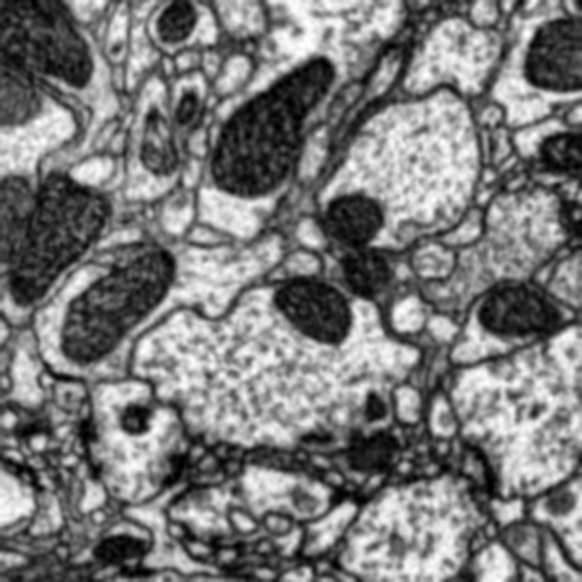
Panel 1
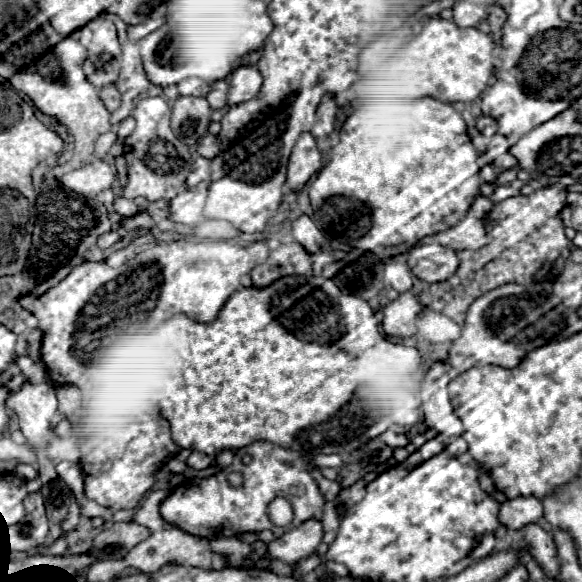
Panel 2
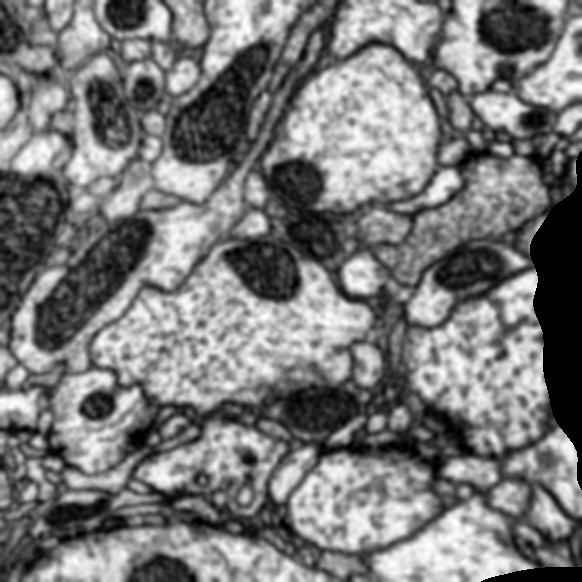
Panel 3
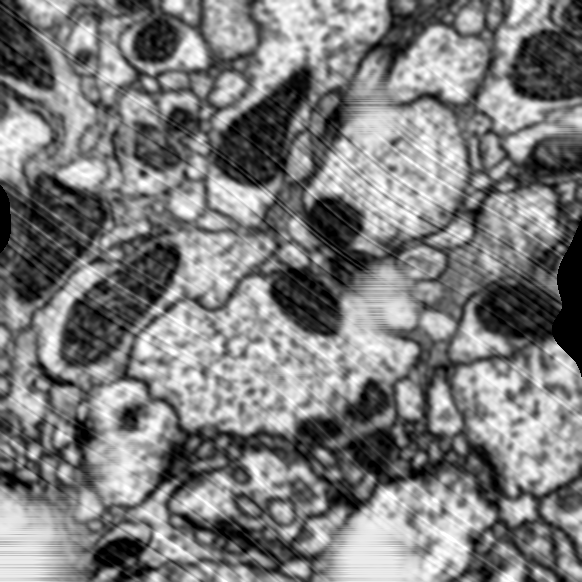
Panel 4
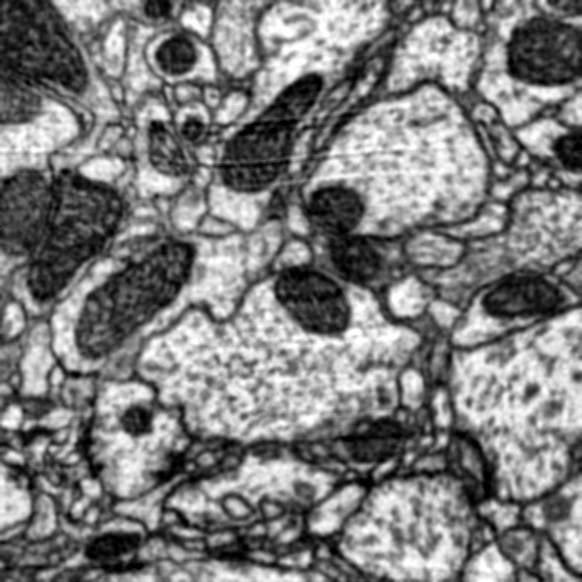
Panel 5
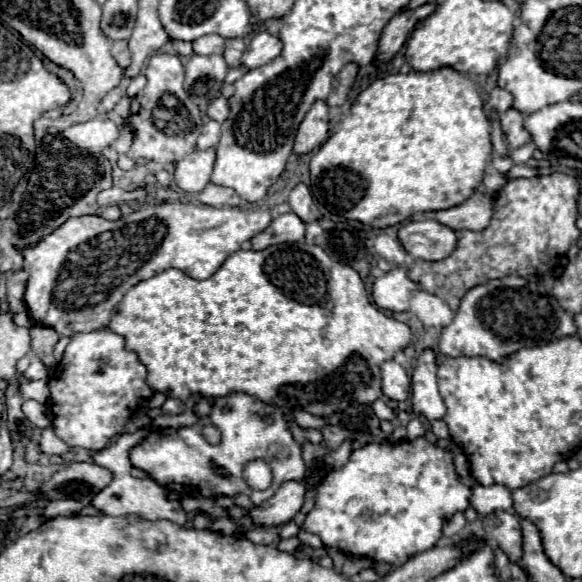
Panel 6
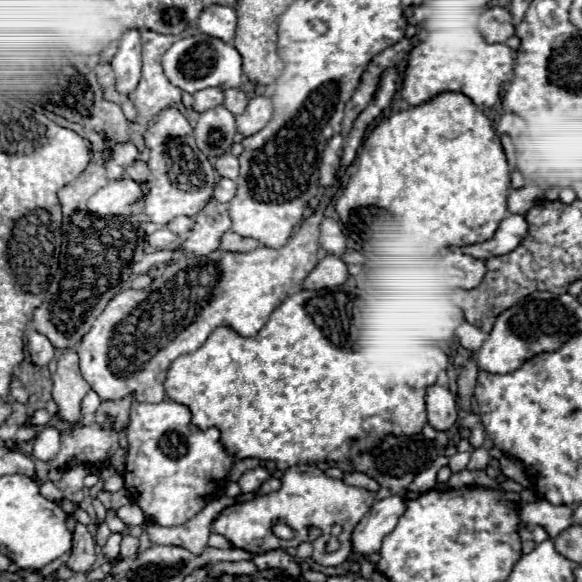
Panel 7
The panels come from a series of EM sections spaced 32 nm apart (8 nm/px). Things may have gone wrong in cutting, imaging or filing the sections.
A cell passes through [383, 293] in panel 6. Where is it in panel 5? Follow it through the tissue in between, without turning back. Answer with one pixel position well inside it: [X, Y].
[407, 298]

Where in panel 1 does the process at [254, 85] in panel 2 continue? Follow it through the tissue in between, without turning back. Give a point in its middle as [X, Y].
[237, 70]

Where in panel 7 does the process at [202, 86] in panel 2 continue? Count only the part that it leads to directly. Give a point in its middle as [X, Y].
[204, 100]

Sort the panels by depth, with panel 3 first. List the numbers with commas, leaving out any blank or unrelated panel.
3, 7, 5, 1, 4, 6, 2

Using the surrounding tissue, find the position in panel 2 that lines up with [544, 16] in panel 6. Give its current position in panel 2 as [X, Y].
[523, 42]

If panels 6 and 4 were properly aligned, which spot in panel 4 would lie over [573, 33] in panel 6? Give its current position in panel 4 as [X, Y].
[548, 59]

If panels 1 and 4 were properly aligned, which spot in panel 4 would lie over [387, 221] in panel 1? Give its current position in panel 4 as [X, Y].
[366, 226]

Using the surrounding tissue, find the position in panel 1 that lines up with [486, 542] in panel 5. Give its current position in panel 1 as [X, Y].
[487, 538]

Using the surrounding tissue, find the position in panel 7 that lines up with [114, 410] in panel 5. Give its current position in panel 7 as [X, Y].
[149, 435]

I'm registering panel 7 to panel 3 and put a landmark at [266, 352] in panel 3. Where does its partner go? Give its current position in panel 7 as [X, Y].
[346, 405]

